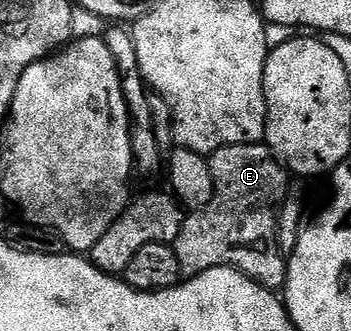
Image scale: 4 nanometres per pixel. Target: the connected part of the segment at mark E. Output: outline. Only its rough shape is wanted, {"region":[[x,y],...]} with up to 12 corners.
{"region":[[262,143],[210,153],[213,198],[173,245],[184,277],[282,289],[288,169]]}

